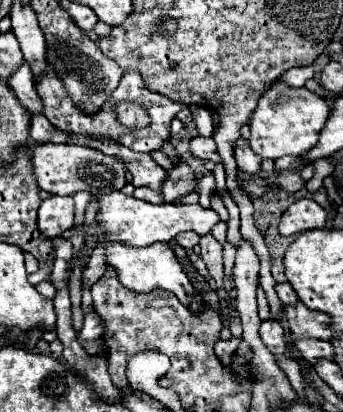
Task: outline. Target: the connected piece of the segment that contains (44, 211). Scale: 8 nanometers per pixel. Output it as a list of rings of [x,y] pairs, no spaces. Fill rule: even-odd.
[[[53,195],[45,199],[39,207],[39,231],[49,237],[61,237],[65,229],[73,227],[73,215],[75,215],[75,203],[73,197],[59,197]]]

